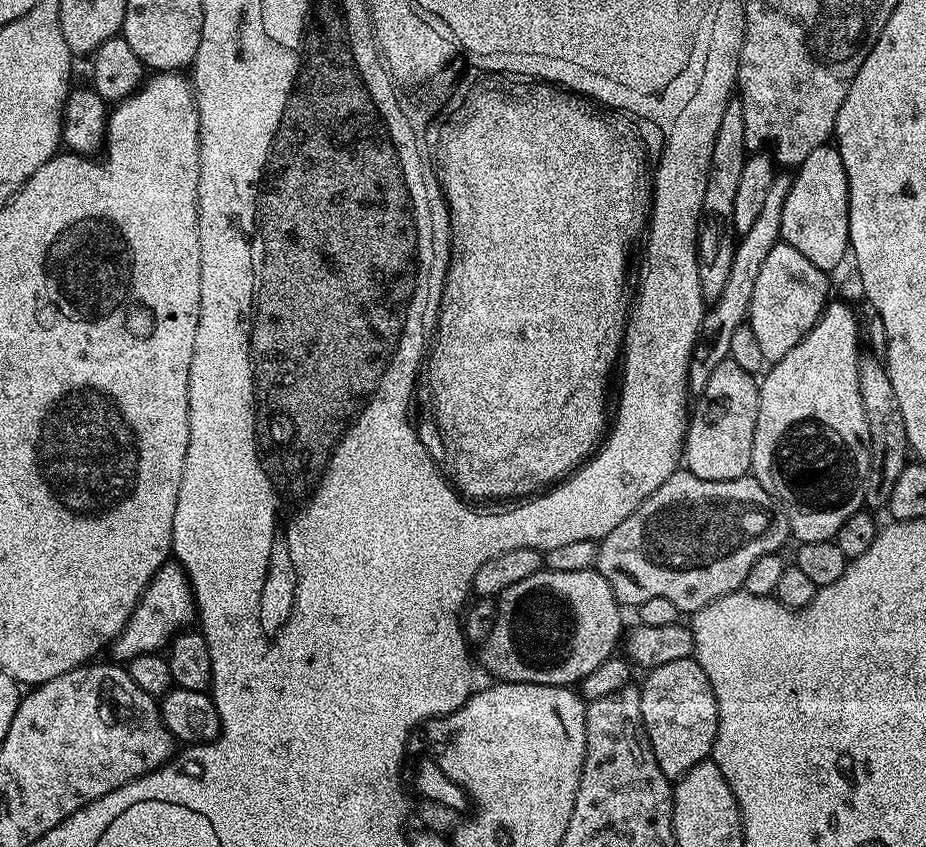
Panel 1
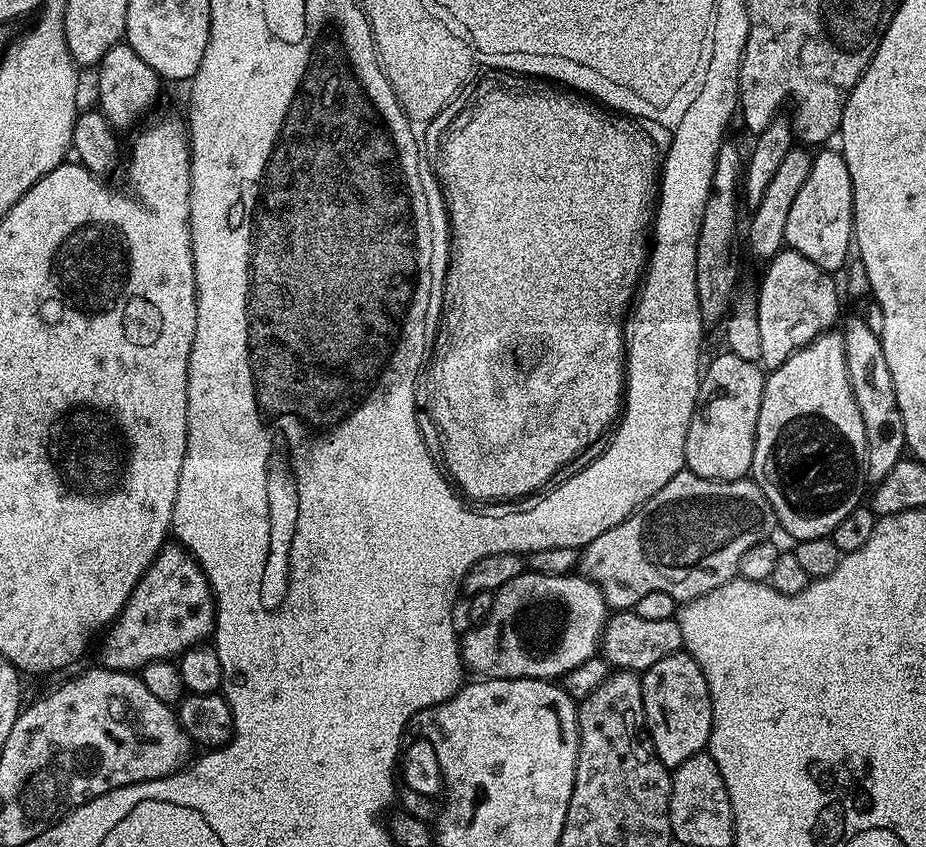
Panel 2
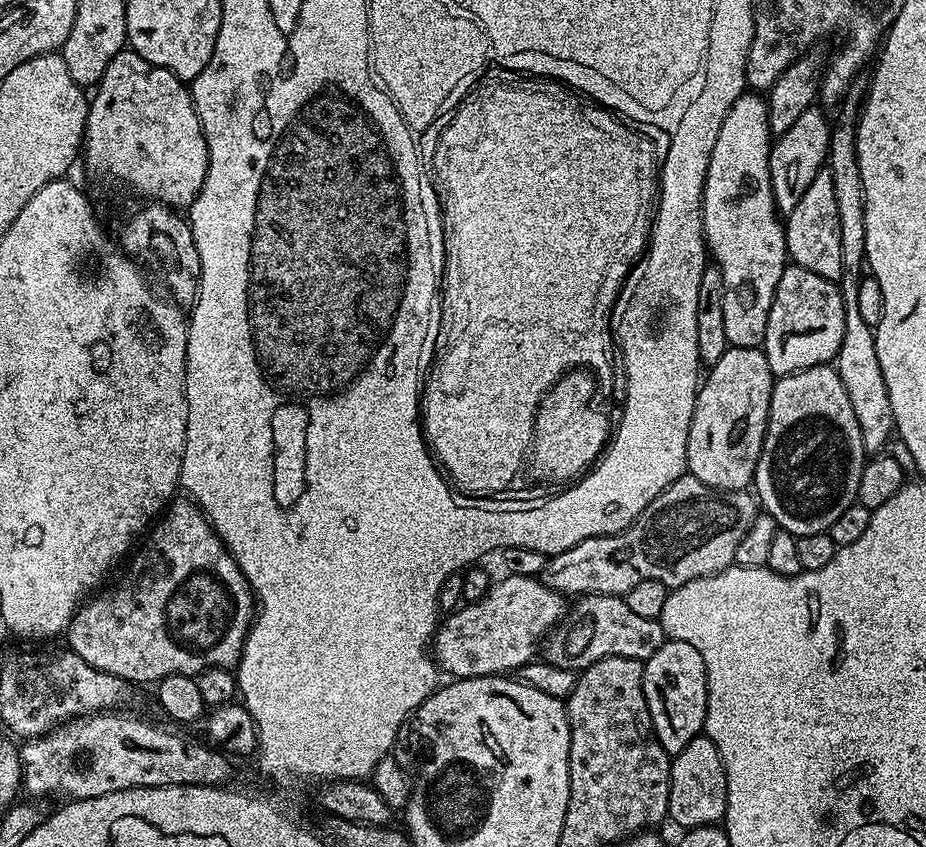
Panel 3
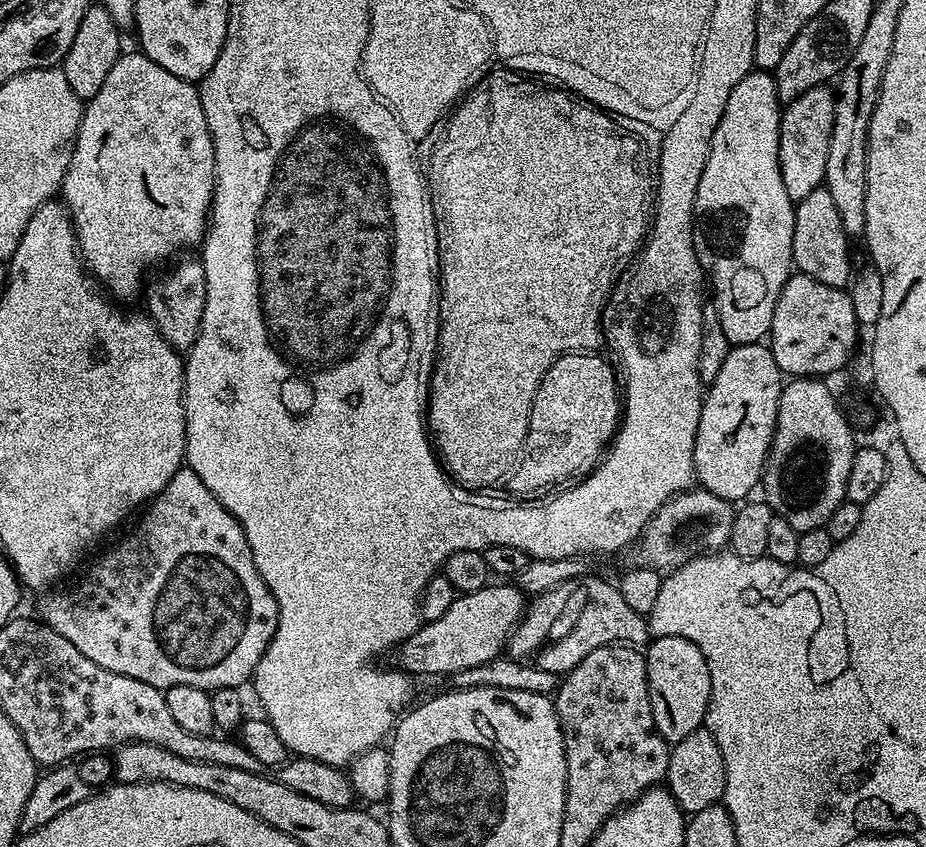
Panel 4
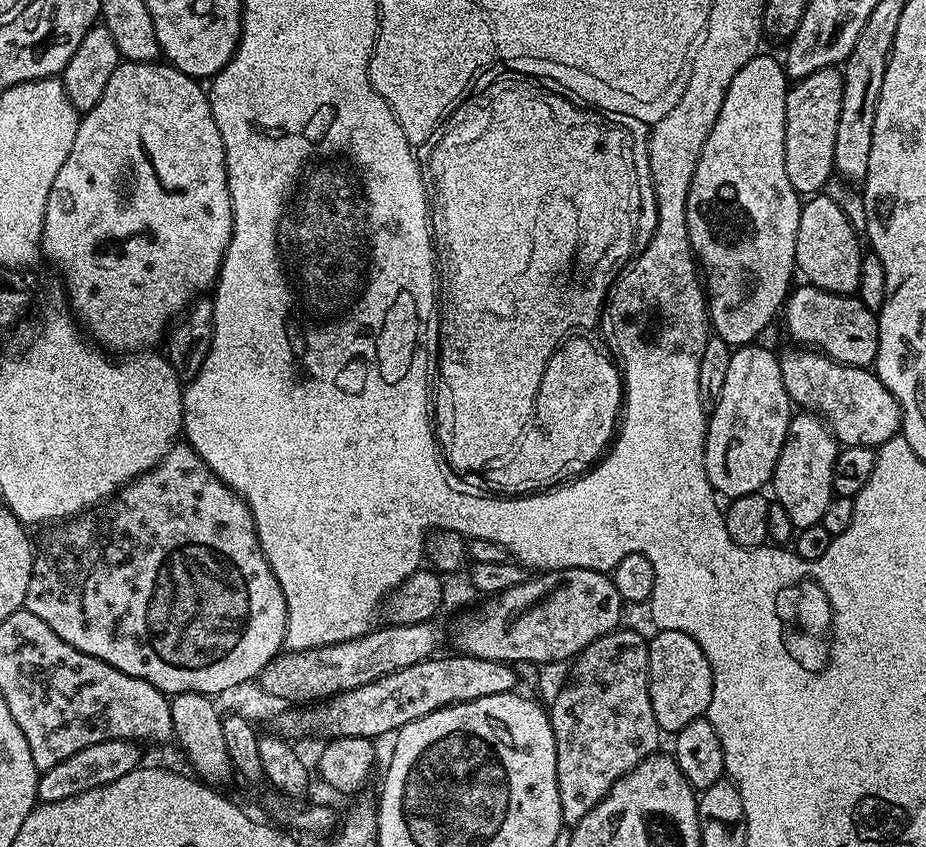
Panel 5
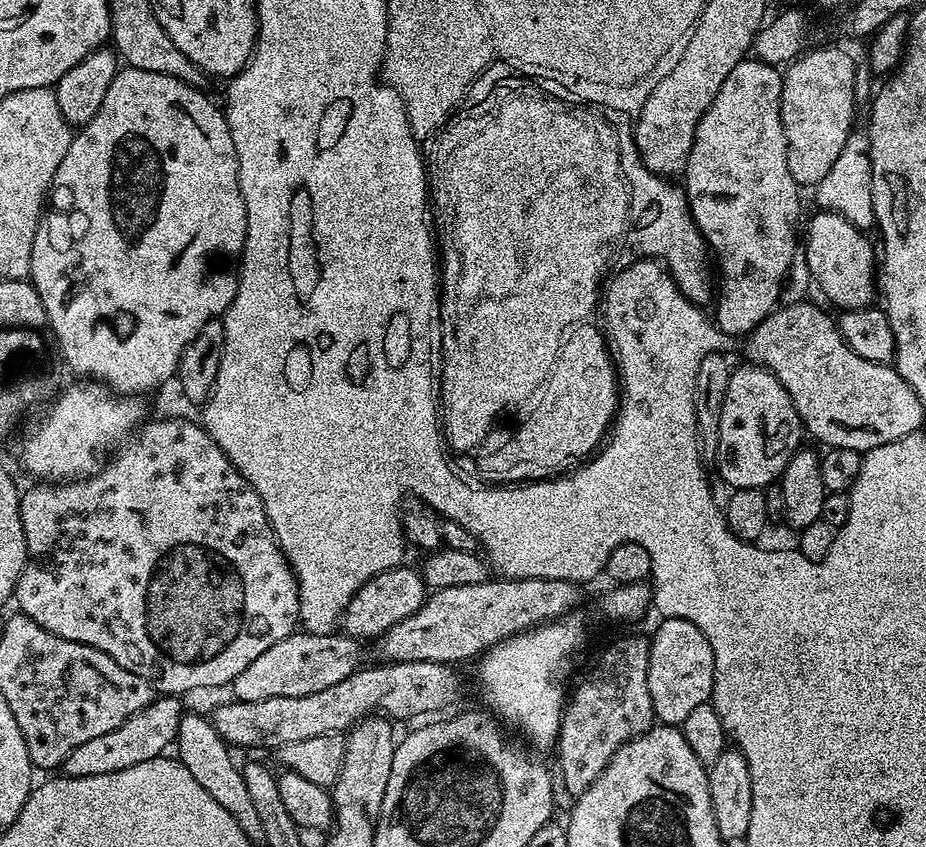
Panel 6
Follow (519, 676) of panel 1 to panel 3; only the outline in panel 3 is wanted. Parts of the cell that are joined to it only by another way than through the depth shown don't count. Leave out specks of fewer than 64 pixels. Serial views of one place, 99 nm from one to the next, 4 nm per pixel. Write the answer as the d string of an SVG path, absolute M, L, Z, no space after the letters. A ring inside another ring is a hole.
M504 574L481 600L465 603L445 615L430 648L437 665L452 678L512 674L537 659L548 633L565 615L565 597L550 590L537 577Z

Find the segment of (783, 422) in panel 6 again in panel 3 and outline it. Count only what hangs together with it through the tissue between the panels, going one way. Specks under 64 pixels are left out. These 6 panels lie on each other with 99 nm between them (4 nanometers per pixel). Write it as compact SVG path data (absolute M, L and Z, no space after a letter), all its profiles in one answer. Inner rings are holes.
M729 346L722 354L722 358L718 358L718 362L707 369L706 375L703 377L696 393L696 405L694 406L694 414L690 422L690 430L688 431L688 472L691 476L698 478L706 486L720 489L721 492L738 492L747 489L755 481L758 458L760 457L760 451L764 449L764 435L766 435L768 415L770 414L770 398L772 397L773 383L774 377L770 370L770 362L766 362L766 354L763 347L734 348Z

